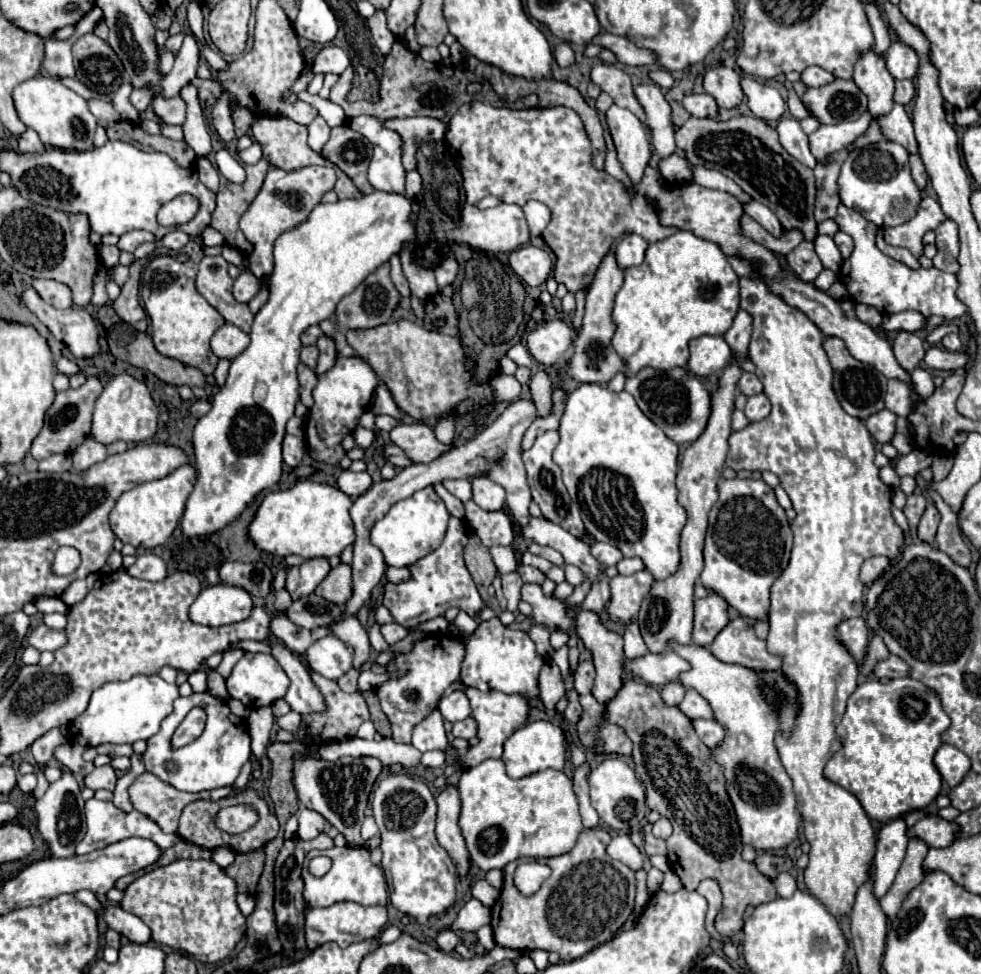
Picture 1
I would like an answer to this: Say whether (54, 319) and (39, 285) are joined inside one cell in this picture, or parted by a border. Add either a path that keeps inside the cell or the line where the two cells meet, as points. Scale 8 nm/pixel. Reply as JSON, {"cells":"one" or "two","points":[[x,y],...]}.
{"cells":"two","points":[[33,287],[33,289],[40,295],[40,298],[42,298],[44,302],[47,302],[48,304],[55,306],[56,308],[66,309],[74,306]]}

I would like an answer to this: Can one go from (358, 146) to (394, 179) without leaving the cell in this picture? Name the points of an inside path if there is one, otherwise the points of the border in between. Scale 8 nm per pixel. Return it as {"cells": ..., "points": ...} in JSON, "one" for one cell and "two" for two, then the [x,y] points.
{"cells":"two","points":[[347,125],[352,130],[362,134],[373,146],[373,158],[367,171],[367,179],[375,191]]}

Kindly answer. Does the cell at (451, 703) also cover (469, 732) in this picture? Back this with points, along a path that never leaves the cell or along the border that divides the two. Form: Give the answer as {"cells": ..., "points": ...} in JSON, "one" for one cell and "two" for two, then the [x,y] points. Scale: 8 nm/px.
{"cells":"two","points":[[453,723],[460,722],[460,720],[465,720],[466,718],[468,718],[468,716],[471,715]]}

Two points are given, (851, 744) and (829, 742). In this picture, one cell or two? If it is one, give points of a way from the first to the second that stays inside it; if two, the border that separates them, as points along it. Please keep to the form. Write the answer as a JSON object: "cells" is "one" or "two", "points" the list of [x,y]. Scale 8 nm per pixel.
{"cells":"two","points":[[847,704],[844,717],[837,727],[838,736],[842,741],[842,749],[838,750],[828,760],[824,770],[826,778],[836,783]]}

